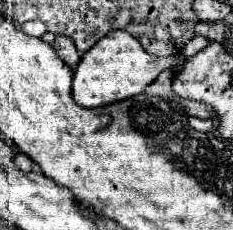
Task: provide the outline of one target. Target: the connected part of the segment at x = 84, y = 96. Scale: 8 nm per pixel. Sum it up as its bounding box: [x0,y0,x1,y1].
[72,31,174,107]

